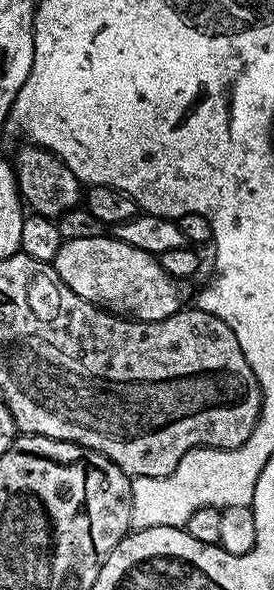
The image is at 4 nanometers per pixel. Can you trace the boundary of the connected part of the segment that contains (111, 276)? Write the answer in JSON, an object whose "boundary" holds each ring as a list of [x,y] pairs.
{"boundary":[[[112,235],[62,240],[59,255],[51,264],[75,295],[119,317],[158,321],[175,315],[186,304],[181,294],[182,282],[171,276],[154,254],[139,251],[139,247],[131,247],[131,243],[123,243]]]}

